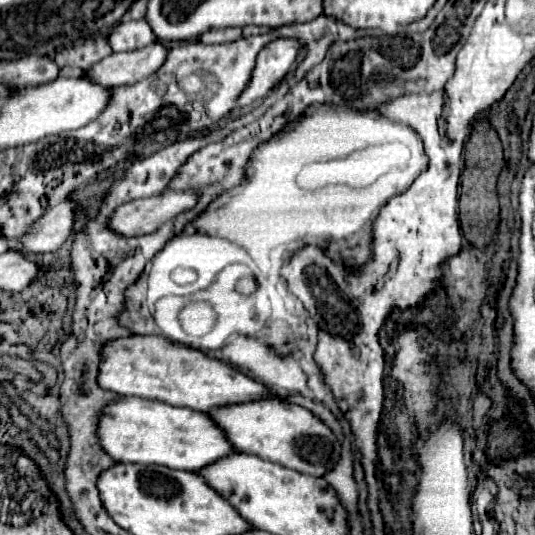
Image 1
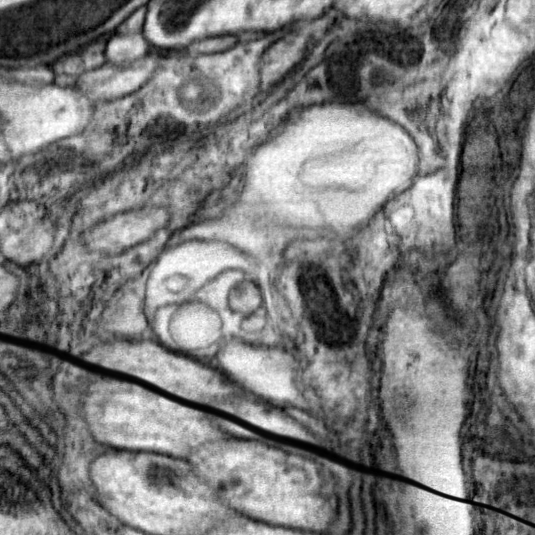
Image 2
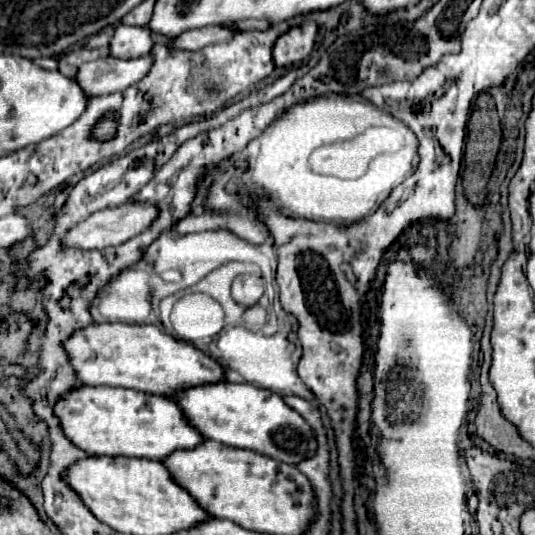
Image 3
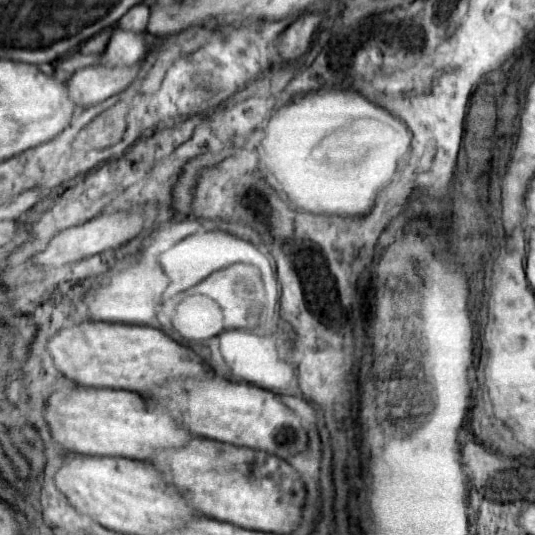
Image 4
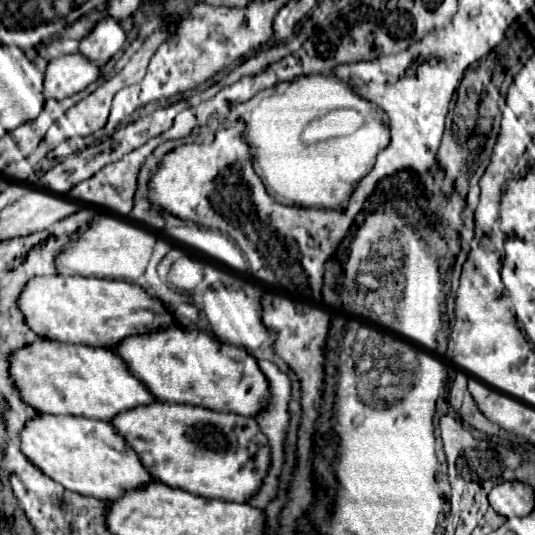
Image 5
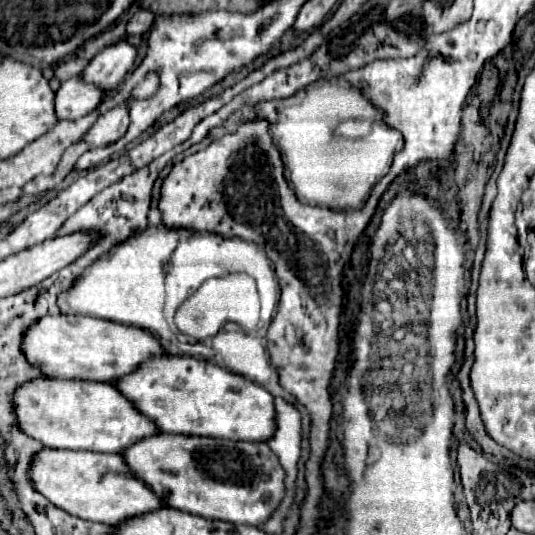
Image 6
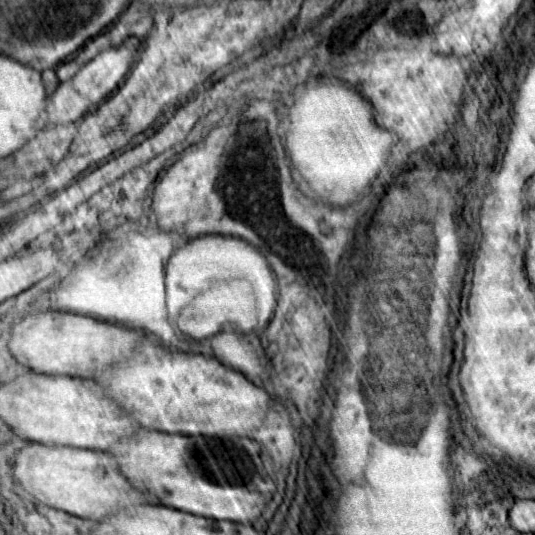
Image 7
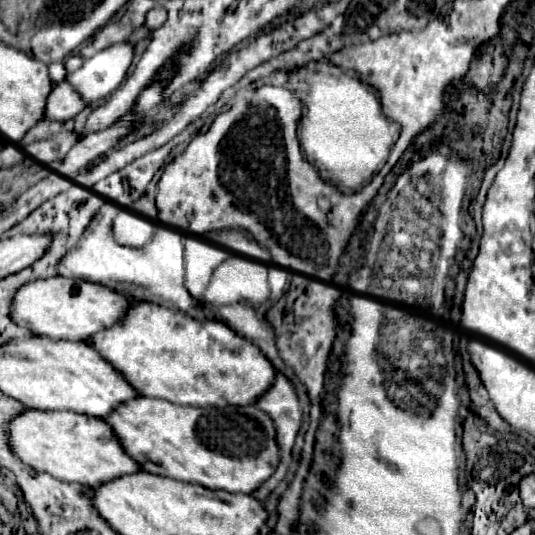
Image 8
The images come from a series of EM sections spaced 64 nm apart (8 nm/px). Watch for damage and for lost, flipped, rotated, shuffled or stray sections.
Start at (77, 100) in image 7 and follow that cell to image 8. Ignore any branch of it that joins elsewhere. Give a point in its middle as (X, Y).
(63, 104)

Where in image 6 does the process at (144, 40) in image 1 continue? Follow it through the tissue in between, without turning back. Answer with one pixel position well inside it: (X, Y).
(113, 64)

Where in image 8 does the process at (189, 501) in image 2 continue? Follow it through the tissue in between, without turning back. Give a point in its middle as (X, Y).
(85, 450)

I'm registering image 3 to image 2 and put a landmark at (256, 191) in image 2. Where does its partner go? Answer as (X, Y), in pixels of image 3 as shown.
(260, 184)

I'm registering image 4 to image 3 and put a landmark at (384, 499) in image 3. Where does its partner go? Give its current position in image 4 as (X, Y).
(388, 498)

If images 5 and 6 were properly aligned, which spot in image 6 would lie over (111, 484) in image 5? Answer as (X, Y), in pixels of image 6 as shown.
(137, 517)

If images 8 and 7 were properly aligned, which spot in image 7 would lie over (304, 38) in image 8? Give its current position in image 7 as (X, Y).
(293, 51)

